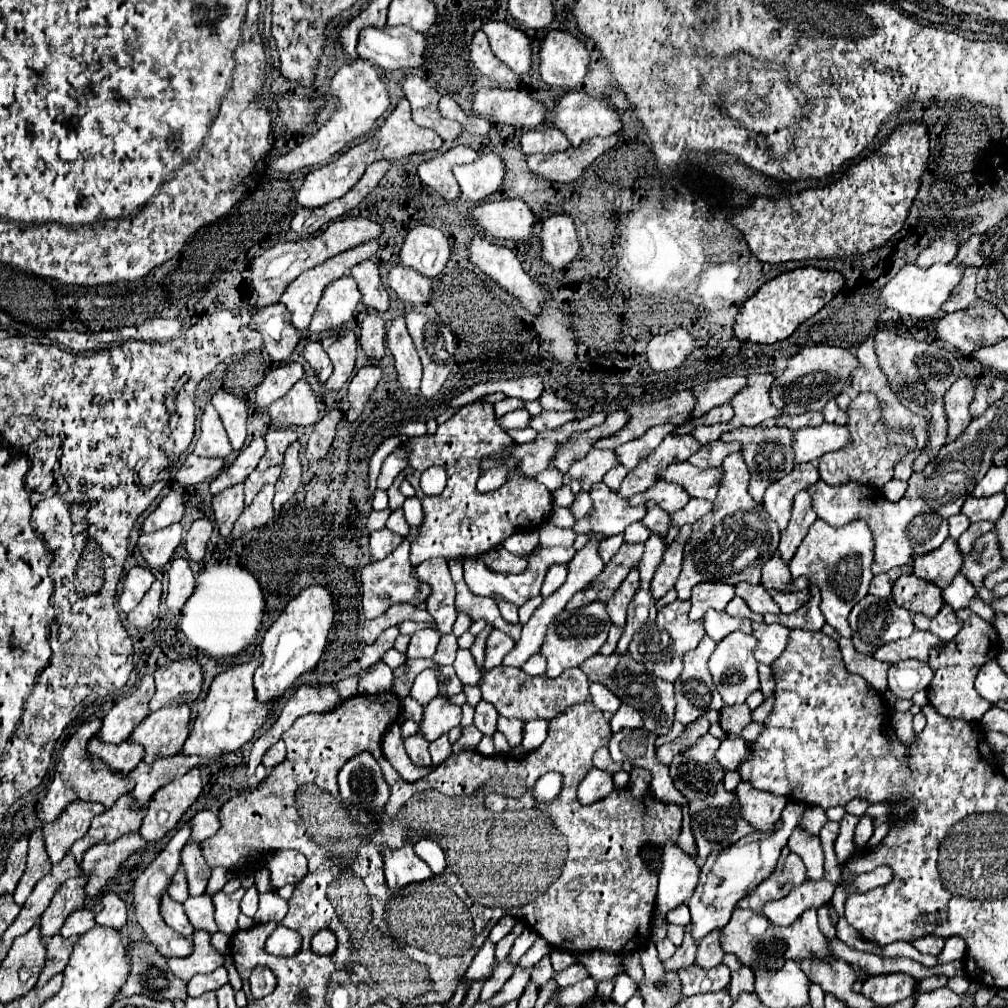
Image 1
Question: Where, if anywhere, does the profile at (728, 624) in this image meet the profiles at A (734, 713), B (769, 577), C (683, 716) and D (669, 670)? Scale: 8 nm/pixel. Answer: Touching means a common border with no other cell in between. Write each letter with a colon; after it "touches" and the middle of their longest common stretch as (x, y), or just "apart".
A: apart
B: apart
C: touches (711, 638)
D: apart

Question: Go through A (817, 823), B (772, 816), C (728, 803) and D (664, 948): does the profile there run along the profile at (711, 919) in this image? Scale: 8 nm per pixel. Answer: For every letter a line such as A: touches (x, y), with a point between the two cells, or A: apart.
A: touches (801, 815)
B: touches (764, 832)
C: touches (738, 839)
D: apart

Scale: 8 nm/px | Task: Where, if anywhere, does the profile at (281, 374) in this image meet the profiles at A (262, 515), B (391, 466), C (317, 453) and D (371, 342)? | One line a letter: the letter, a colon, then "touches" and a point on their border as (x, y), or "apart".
A: apart
B: apart
C: apart
D: apart

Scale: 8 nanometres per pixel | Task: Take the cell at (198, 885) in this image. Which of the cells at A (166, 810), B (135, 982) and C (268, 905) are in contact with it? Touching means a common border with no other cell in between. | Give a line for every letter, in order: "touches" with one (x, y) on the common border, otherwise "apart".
A: apart
B: apart
C: apart

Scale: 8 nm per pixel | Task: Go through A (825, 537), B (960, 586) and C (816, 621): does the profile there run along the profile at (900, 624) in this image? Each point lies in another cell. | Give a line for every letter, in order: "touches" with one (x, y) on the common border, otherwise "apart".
A: touches (850, 612)
B: apart
C: apart

